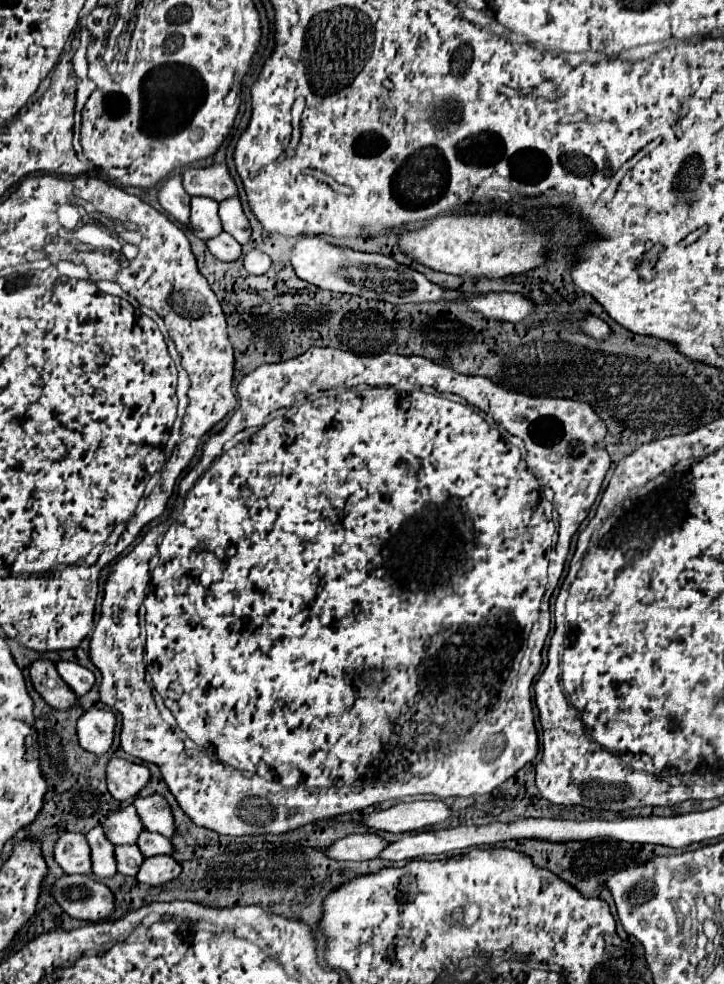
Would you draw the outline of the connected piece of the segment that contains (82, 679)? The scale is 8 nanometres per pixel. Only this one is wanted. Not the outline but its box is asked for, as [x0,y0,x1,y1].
[56,661,94,697]

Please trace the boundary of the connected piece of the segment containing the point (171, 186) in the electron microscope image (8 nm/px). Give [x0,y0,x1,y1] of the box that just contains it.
[158,175,190,225]

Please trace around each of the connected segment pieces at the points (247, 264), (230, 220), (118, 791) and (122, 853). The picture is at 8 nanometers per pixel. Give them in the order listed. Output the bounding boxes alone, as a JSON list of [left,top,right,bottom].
[[242,249,272,275],[218,197,252,245],[106,759,150,799],[114,845,144,875]]

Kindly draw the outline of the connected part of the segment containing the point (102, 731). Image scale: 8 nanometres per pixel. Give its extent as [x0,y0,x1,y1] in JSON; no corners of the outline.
[76,709,116,755]

